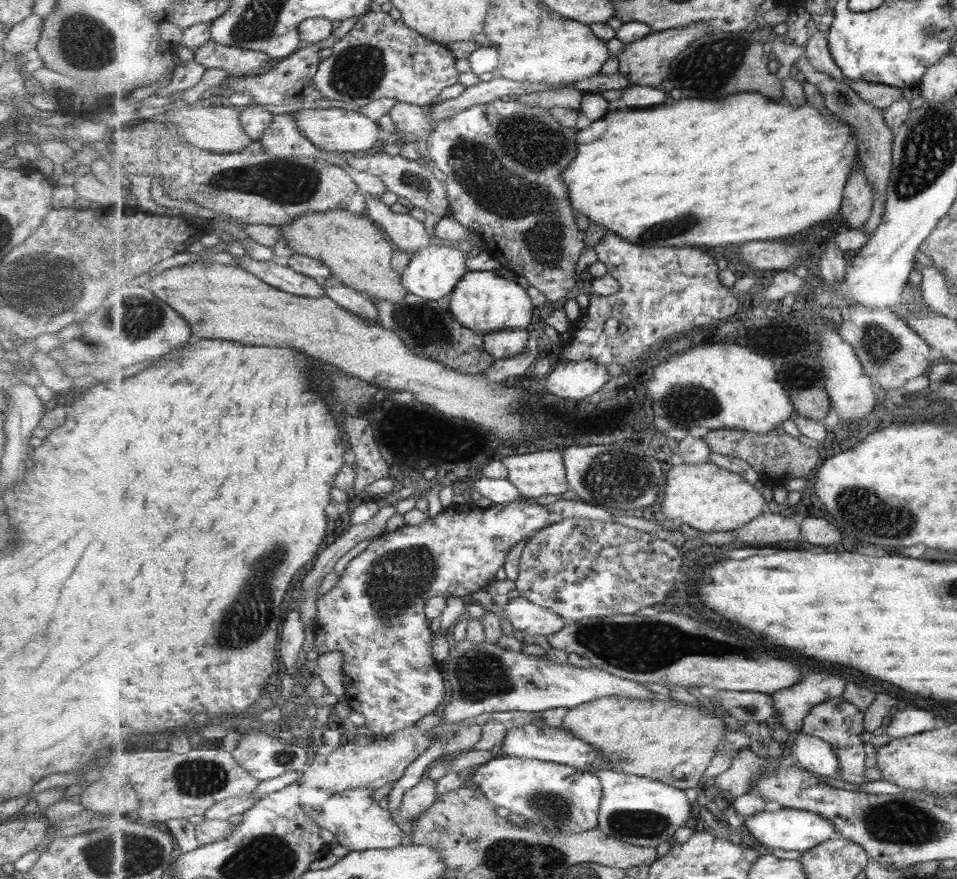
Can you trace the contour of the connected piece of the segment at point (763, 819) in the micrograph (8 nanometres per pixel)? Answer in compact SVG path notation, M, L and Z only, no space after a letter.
M773 808L755 816L748 816L746 827L761 844L765 844L769 848L797 850L800 853L810 851L822 842L840 836L835 825L825 816L797 809Z

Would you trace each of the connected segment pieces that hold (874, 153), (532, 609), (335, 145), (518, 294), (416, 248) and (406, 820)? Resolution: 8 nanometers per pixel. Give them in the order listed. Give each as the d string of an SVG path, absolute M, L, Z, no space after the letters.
M801 56L794 67L802 75L802 79L807 83L819 85L822 93L826 97L826 106L837 116L841 116L851 128L858 139L858 150L860 150L861 163L865 165L865 172L875 190L875 194L883 195L883 202L887 204L886 190L890 179L891 167L894 161L894 132L887 124L884 111L868 102L865 102L855 90L846 82L835 80L829 74L815 70L807 56Z
M521 596L512 599L504 609L492 604L488 612L494 612L503 620L508 620L512 627L522 634L546 637L559 632L567 625L564 624L562 616Z
M343 108L330 109L307 109L292 114L299 125L299 130L307 137L317 148L327 152L347 152L357 154L367 154L371 146L385 141L387 138L384 131L375 120L367 118L362 112Z
M501 270L467 271L450 294L449 309L453 316L467 328L480 335L505 329L527 329L533 320L533 302L523 286L514 279L501 276Z
M367 194L367 208L364 214L374 220L388 234L390 240L397 243L400 250L412 257L436 241L427 234L423 221L419 222L409 213L393 212L378 197Z
M428 777L405 793L400 808L393 814L395 822L404 830L403 844L413 843L412 832L414 832L416 820L427 812L438 798L436 780Z

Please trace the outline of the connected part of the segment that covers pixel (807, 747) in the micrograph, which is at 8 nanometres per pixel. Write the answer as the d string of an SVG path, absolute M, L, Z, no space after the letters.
M796 730L791 734L794 740L789 752L797 757L804 769L817 774L817 776L840 778L842 773L841 761L832 744L802 730Z

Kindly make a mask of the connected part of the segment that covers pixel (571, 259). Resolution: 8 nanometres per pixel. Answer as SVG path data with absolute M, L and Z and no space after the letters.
M497 99L490 103L476 104L474 107L457 114L457 116L448 118L442 125L434 128L431 139L427 142L428 156L434 160L435 166L446 175L444 183L448 190L447 198L449 198L451 204L449 216L466 226L469 230L476 232L482 238L485 246L487 246L488 254L498 260L502 268L516 274L516 276L523 276L530 286L538 289L548 301L552 302L565 298L577 286L575 266L577 266L577 262L579 262L579 258L583 254L583 248L585 248L585 242L583 242L585 234L579 230L579 226L575 222L574 206L571 205L569 188L567 188L566 181L562 177L563 171L569 168L572 160L577 156L577 134L577 129L567 128L558 120L555 120L555 117L547 108L517 102L516 100L505 102Z

